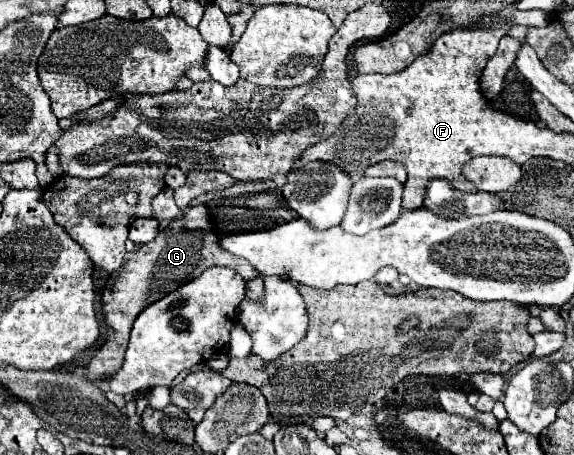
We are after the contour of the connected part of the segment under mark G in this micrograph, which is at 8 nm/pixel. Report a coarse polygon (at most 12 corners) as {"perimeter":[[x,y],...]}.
{"perimeter":[[190,206],[126,256],[102,294],[106,342],[92,382],[120,370],[152,302],[212,266],[260,276],[222,250],[206,206]]}

